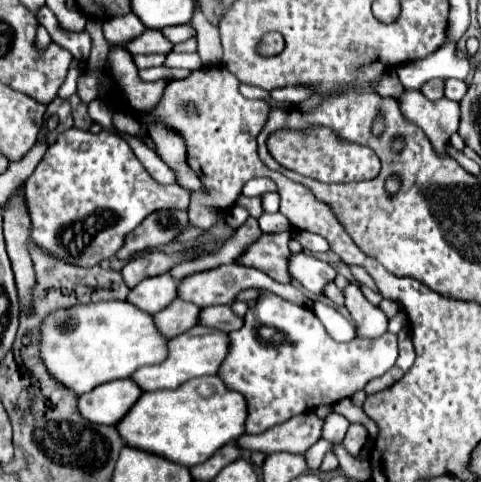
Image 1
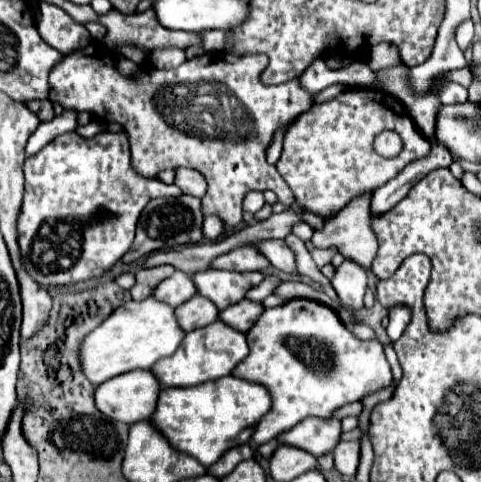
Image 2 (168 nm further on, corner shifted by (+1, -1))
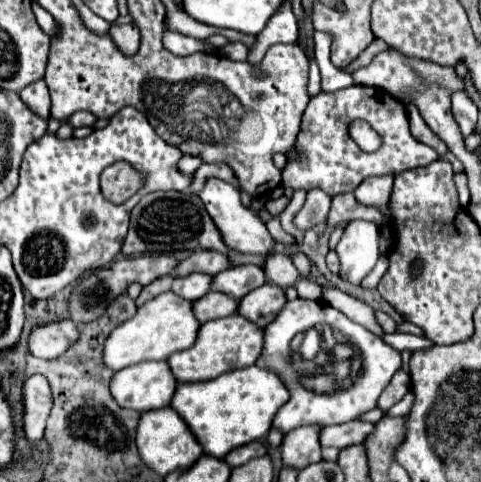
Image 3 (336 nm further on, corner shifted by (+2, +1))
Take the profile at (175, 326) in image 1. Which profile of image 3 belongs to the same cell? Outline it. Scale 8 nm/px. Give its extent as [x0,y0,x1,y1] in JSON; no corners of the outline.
[194,291,238,323]

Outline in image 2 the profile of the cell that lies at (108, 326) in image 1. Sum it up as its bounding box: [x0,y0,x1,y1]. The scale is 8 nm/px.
[79,297,185,387]

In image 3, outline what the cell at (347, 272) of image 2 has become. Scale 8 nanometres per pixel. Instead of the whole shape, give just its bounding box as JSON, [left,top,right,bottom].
[336,219,380,283]

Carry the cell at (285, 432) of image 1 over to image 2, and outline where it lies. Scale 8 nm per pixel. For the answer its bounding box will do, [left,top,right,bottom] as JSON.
[279,419,341,457]

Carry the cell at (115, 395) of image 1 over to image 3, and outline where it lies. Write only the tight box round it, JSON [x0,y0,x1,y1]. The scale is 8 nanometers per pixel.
[112,361,178,411]

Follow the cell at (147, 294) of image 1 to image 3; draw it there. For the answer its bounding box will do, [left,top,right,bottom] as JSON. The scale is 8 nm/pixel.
[172,273,212,301]

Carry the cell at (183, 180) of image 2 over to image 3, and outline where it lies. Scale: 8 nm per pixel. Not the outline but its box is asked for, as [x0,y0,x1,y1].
[192,163,236,193]

